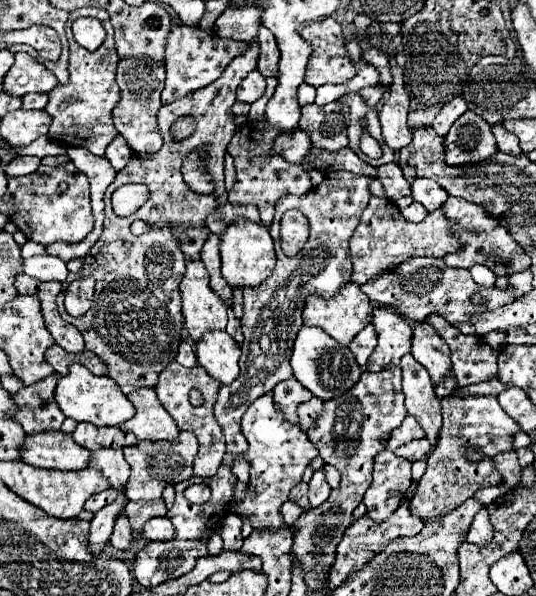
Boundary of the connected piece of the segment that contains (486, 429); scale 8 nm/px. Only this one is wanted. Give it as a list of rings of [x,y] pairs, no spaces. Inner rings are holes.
[[[480,395],[466,397],[466,399],[444,397],[442,399],[442,429],[440,429],[438,445],[428,457],[428,467],[418,483],[416,495],[410,499],[412,513],[418,515],[420,519],[444,515],[456,509],[456,505],[462,505],[466,499],[470,499],[476,489],[500,483],[502,477],[494,469],[490,459],[496,453],[508,449],[508,441],[512,441],[512,435],[518,429],[520,427],[516,425],[516,421],[512,421],[512,417],[508,417],[504,409],[500,409],[500,403],[496,401],[496,397],[480,397]],[[464,445],[478,447],[480,451],[484,451],[486,459],[480,463],[466,461],[462,453]]]

